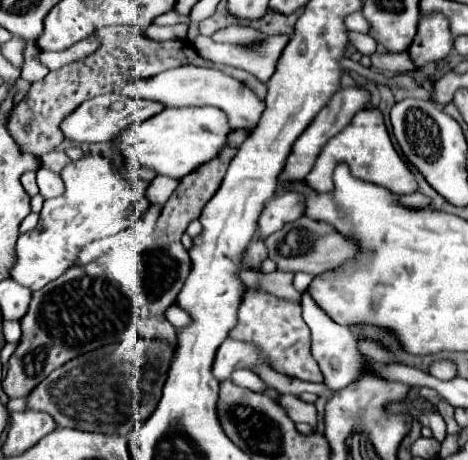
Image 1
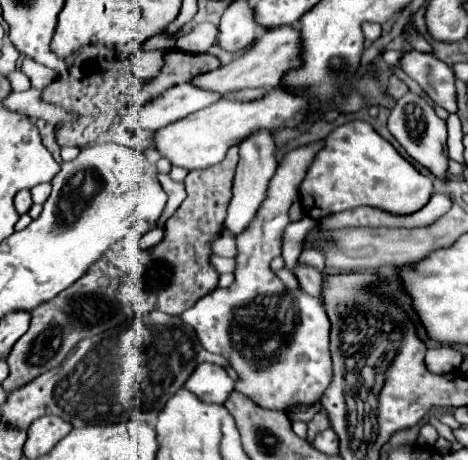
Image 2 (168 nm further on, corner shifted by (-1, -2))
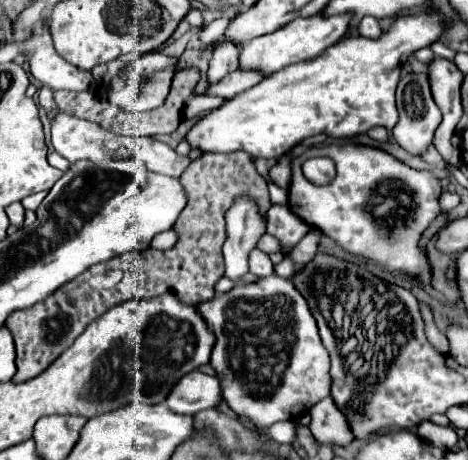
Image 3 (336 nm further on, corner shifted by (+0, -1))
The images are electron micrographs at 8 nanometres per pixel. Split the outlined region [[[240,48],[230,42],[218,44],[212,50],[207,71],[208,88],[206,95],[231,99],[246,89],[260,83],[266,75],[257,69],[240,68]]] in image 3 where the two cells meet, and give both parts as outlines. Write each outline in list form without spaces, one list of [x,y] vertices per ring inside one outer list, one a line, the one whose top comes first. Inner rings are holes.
[[[230,42],[218,44],[218,47],[212,50],[212,56],[209,61],[209,71],[207,71],[207,81],[209,86],[213,86],[223,80],[226,75],[240,68],[239,65],[240,48],[232,45]]]
[[[237,68],[229,73],[218,84],[208,86],[206,95],[214,95],[222,99],[231,99],[246,89],[260,83],[266,75],[257,69]]]

